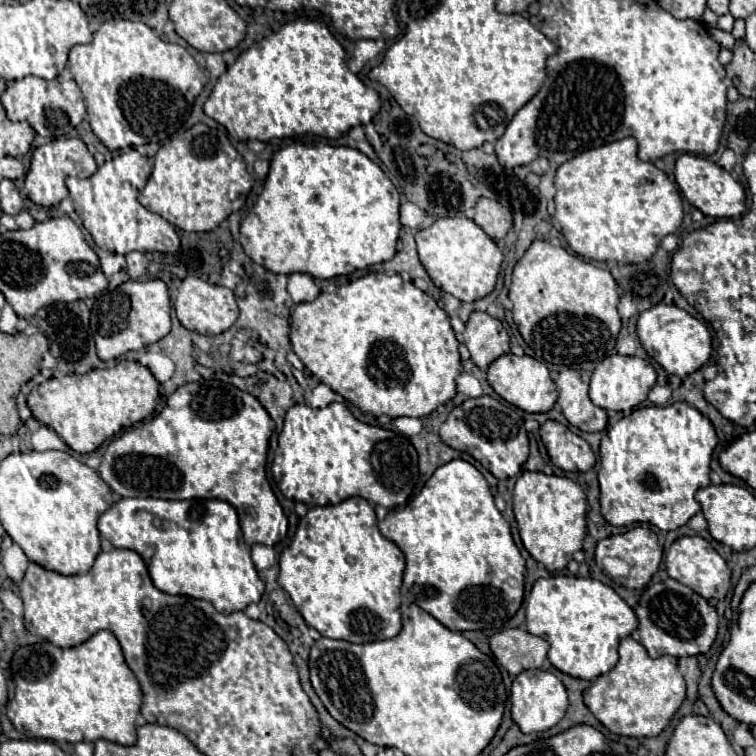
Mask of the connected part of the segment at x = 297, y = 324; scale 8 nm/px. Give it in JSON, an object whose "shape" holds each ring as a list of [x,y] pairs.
{"shape":[[[367,273],[343,287],[339,287],[333,293],[323,291],[315,301],[309,303],[299,303],[293,313],[291,313],[291,331],[289,331],[289,339],[293,345],[295,355],[303,361],[303,365],[325,385],[329,385],[335,393],[339,393],[343,399],[351,401],[353,405],[357,405],[363,413],[371,413],[375,417],[379,415],[387,415],[391,419],[397,417],[427,417],[429,413],[433,413],[439,405],[443,405],[445,401],[455,397],[455,379],[461,373],[461,359],[459,359],[459,351],[457,351],[457,339],[455,333],[449,325],[449,317],[447,313],[437,305],[437,301],[423,293],[421,289],[417,289],[411,281],[403,281],[399,273]]]}

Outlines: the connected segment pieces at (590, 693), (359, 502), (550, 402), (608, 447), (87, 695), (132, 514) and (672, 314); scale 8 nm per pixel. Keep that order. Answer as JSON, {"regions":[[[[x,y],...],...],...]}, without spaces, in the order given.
{"regions":[[[[627,637],[619,645],[619,663],[609,673],[599,675],[583,693],[583,699],[611,733],[621,737],[657,737],[685,699],[685,679],[677,669],[677,659],[651,659],[639,641]]],[[[349,497],[339,505],[311,507],[299,521],[291,547],[281,553],[279,565],[279,585],[289,593],[307,625],[317,629],[323,637],[343,639],[349,643],[369,643],[391,639],[401,631],[399,587],[405,571],[405,557],[393,541],[379,533],[375,511],[363,497]]],[[[507,353],[495,359],[487,369],[487,381],[497,395],[501,395],[507,403],[523,409],[525,413],[547,413],[557,401],[557,389],[549,375],[549,369],[527,355],[517,357],[513,353]]],[[[687,403],[635,409],[631,415],[609,427],[601,439],[601,515],[615,527],[631,527],[635,523],[651,523],[661,531],[675,531],[683,527],[701,509],[695,501],[695,491],[709,485],[709,463],[715,445],[717,433],[711,421]]],[[[97,631],[85,643],[69,649],[61,649],[49,641],[19,647],[11,659],[11,675],[15,681],[15,697],[7,703],[7,717],[13,727],[29,739],[49,739],[57,743],[93,743],[97,739],[119,745],[135,743],[135,717],[139,715],[143,693],[111,631]]],[[[127,497],[113,503],[99,517],[97,529],[113,547],[139,553],[153,585],[163,593],[205,599],[219,613],[233,613],[243,611],[251,603],[259,603],[265,591],[253,567],[249,547],[241,539],[237,511],[227,501]]],[[[655,305],[643,311],[637,321],[637,335],[647,355],[655,359],[667,375],[685,377],[695,373],[709,361],[711,355],[711,335],[707,327],[675,305]]]]}

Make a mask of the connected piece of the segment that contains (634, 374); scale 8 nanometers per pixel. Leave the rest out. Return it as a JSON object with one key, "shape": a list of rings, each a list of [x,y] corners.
{"shape":[[[609,355],[595,367],[595,371],[591,375],[589,397],[597,407],[601,407],[605,411],[621,411],[627,415],[639,403],[643,403],[647,399],[647,393],[655,385],[655,379],[657,379],[657,373],[645,359]]]}

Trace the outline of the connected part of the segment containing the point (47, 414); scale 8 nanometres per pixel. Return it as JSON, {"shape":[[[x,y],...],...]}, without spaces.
{"shape":[[[128,360],[103,363],[103,369],[77,365],[75,373],[58,370],[27,397],[33,417],[55,429],[55,433],[77,453],[93,453],[119,431],[147,419],[153,415],[159,399],[159,383],[147,367]]]}

